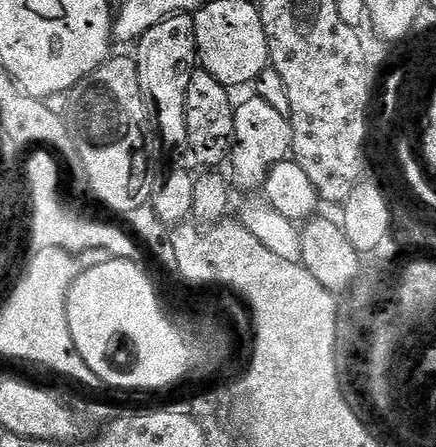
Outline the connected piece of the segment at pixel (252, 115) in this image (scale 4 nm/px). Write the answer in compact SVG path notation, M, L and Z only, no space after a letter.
M257 93L251 94L251 99L239 102L234 108L236 133L234 148L230 150L228 168L229 178L233 186L242 191L261 192L270 170L280 162L284 162L291 154L292 129L290 120L284 113L279 113L273 105L268 105Z

